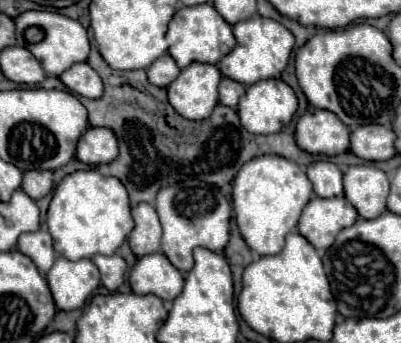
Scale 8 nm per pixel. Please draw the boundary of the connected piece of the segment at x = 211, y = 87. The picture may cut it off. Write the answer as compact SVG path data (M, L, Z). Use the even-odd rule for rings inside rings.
M191 63L189 67L181 69L179 77L167 87L169 93L169 103L175 107L177 113L181 113L187 119L207 119L211 115L211 111L215 109L217 101L219 101L219 81L221 81L221 73L215 65L209 63Z

